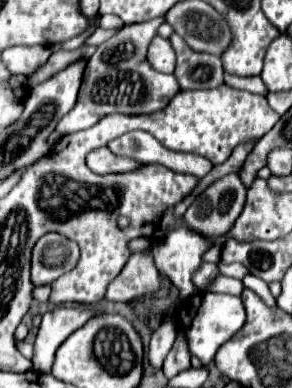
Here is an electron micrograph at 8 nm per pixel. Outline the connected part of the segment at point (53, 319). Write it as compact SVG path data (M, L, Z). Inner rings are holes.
M55 308L43 314L39 334L35 338L35 356L33 368L41 372L51 372L55 352L65 342L73 330L79 330L81 324L89 322L93 316L101 316L101 310L77 310L77 308Z

